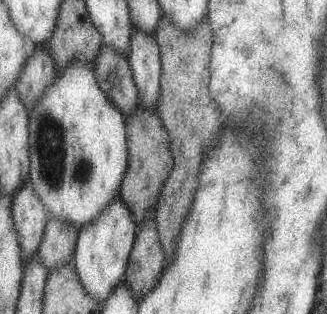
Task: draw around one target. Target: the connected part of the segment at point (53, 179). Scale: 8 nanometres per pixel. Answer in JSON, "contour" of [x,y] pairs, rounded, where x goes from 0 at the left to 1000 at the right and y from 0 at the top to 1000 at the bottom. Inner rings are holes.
{"contour":[[[211,194],[205,213],[171,220],[168,245],[119,322],[86,357],[83,417],[89,452],[89,583],[107,602],[119,640],[144,666],[153,691],[187,710],[217,710],[235,729],[303,691],[327,646],[364,618],[364,589],[388,538],[388,427],[379,369],[327,315],[315,283],[303,283],[284,232],[287,201],[272,194]]]}

